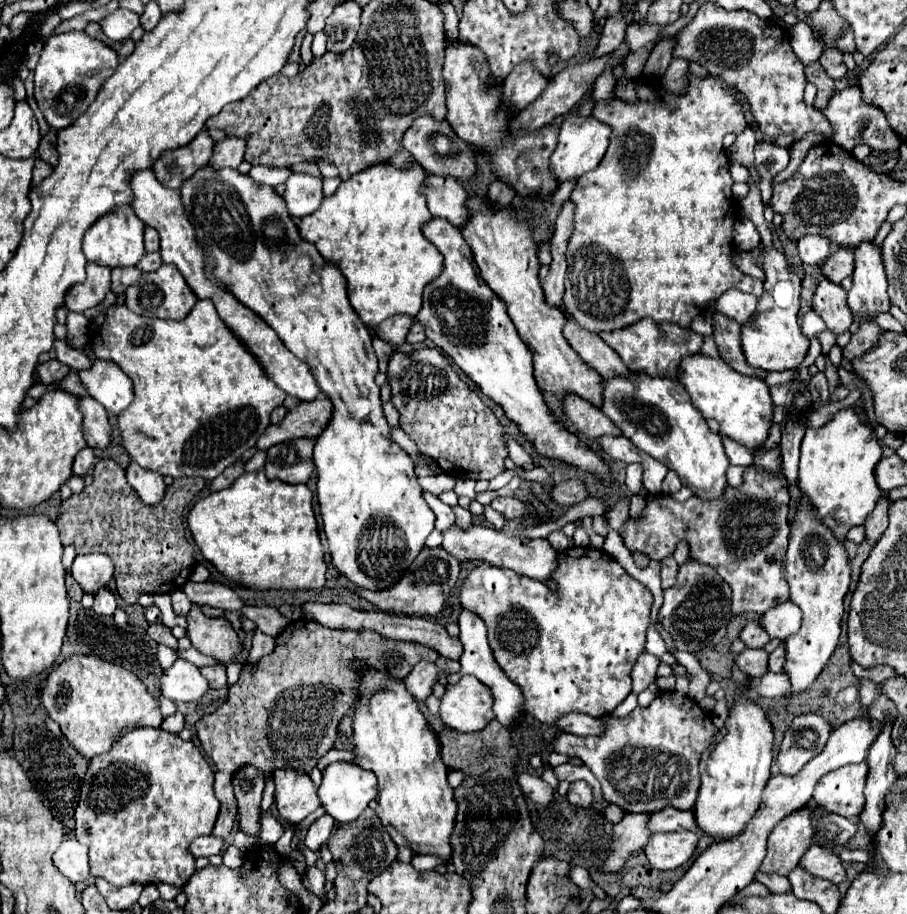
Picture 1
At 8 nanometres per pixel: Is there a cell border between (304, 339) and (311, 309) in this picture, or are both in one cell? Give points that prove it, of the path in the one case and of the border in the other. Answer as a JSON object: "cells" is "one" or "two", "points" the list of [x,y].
{"cells":"one","points":[[308,337]]}

